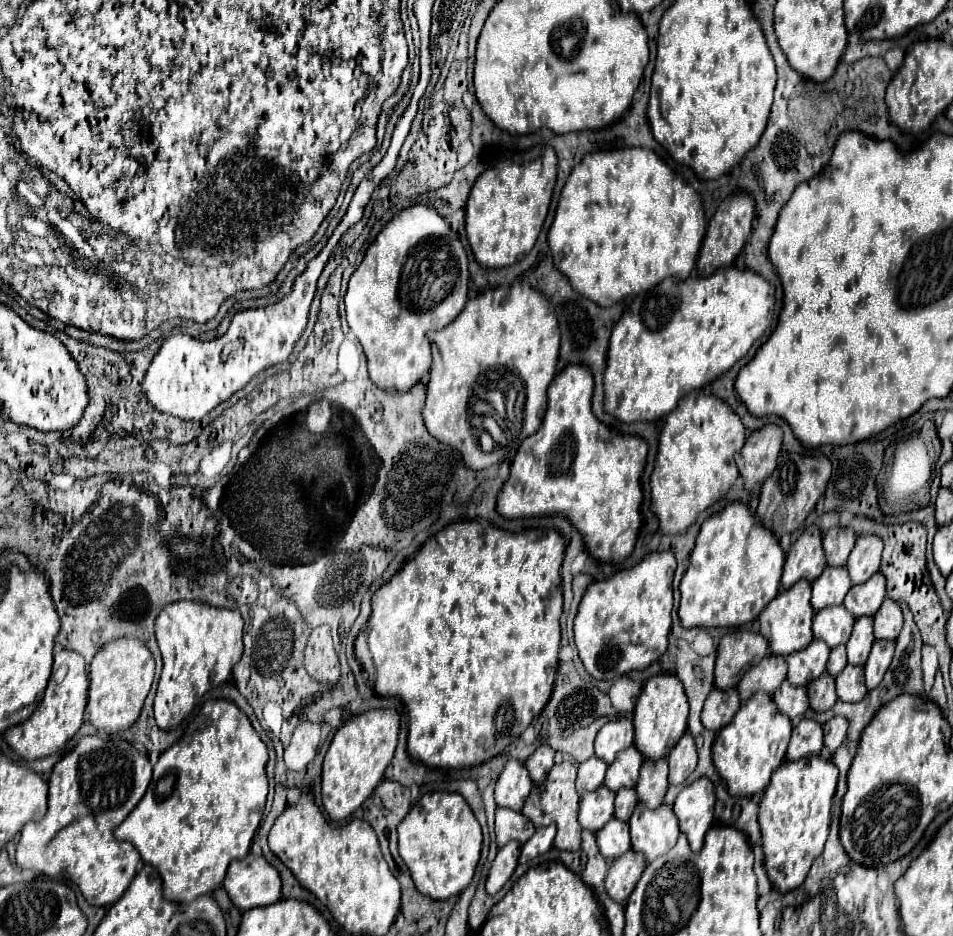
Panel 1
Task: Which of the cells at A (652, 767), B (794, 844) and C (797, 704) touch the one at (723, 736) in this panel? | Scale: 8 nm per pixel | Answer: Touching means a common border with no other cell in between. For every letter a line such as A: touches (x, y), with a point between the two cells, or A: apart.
A: apart
B: touches (770, 777)
C: touches (780, 711)

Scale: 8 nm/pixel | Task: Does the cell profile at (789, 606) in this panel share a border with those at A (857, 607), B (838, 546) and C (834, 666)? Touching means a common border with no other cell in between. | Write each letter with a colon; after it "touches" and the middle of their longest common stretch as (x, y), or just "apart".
A: apart
B: apart
C: apart

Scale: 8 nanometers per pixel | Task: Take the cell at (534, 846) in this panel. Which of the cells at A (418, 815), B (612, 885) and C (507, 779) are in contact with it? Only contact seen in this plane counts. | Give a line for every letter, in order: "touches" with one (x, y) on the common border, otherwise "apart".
A: apart
B: apart
C: apart

